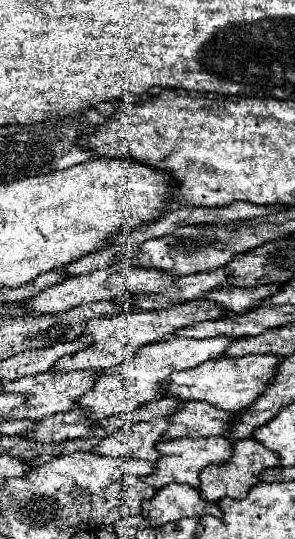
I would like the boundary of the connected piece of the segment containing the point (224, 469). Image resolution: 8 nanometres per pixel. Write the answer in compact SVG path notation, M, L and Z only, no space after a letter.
M247 437L243 441L237 441L233 445L233 457L221 465L221 467L205 467L201 473L201 495L207 501L219 501L223 497L233 497L233 499L243 499L247 497L251 485L257 483L257 477L267 469L267 467L277 467L279 465L279 455L273 453L271 449L267 449L265 445L261 445L259 441L255 441L253 437Z

